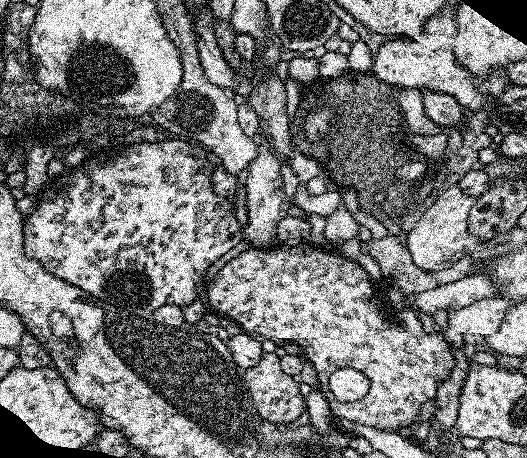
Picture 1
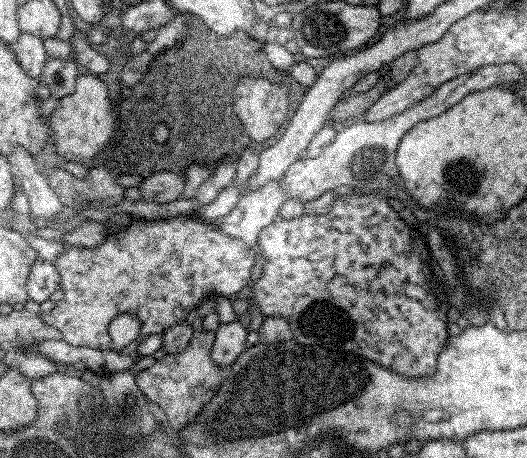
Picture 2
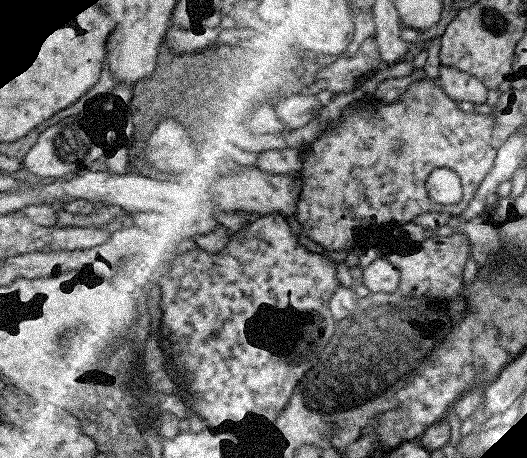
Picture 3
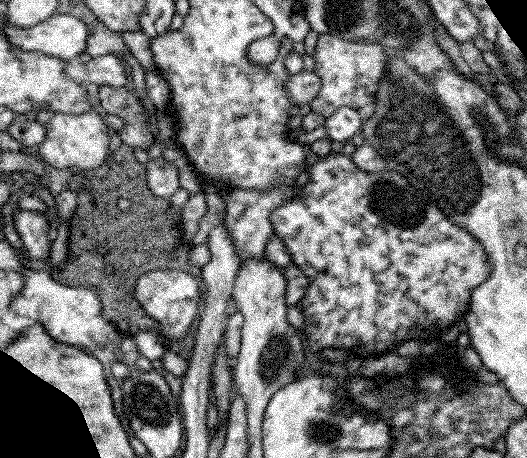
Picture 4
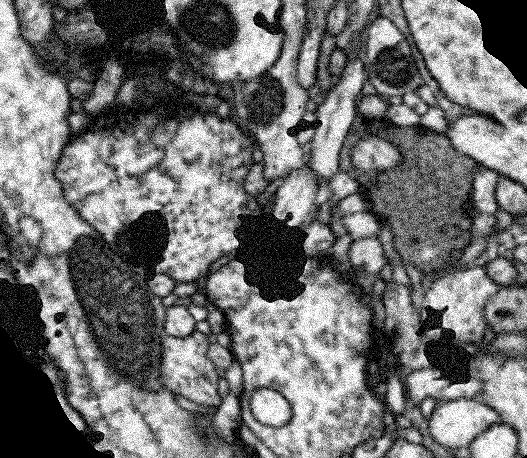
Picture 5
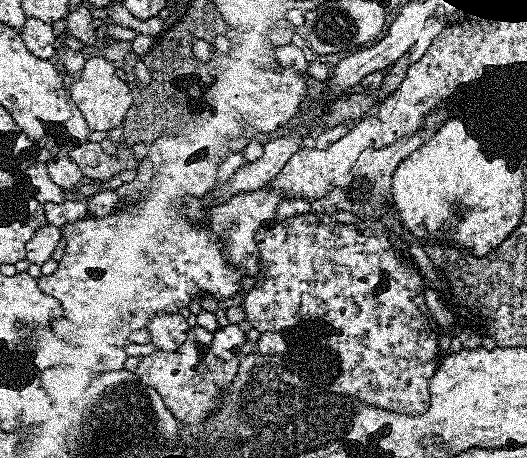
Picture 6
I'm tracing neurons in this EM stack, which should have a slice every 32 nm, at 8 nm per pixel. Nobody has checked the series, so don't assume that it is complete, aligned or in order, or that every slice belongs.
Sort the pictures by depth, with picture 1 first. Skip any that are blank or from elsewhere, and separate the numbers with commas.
1, 5, 3, 2, 4, 6

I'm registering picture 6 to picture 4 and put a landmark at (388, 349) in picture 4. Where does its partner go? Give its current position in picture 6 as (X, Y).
(422, 282)

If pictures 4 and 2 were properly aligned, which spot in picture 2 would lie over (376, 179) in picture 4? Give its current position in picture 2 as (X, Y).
(296, 324)

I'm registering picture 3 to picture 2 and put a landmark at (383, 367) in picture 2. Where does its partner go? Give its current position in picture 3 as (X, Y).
(286, 408)

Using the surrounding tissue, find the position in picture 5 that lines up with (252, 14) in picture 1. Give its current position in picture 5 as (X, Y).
(355, 38)

